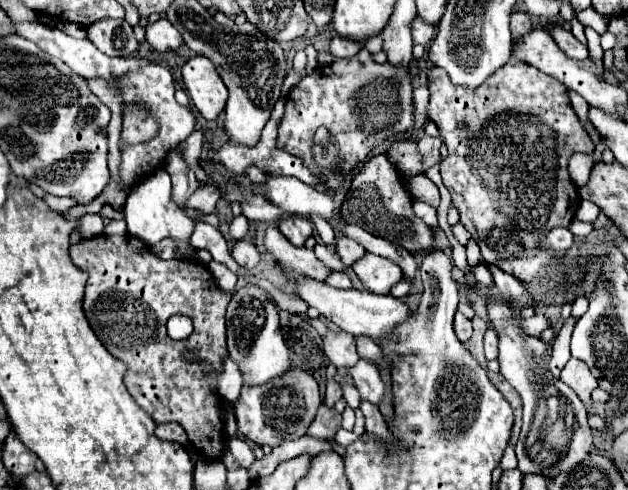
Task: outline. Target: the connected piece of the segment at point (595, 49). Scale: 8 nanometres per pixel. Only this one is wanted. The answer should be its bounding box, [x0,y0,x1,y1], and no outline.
[584,26,604,58]

